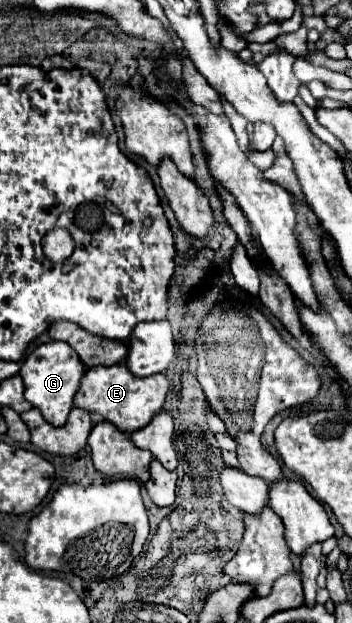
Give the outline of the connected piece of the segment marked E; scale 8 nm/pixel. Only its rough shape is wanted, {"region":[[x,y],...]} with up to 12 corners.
{"region":[[86,370],[74,406],[132,434],[160,412],[164,374]]}

